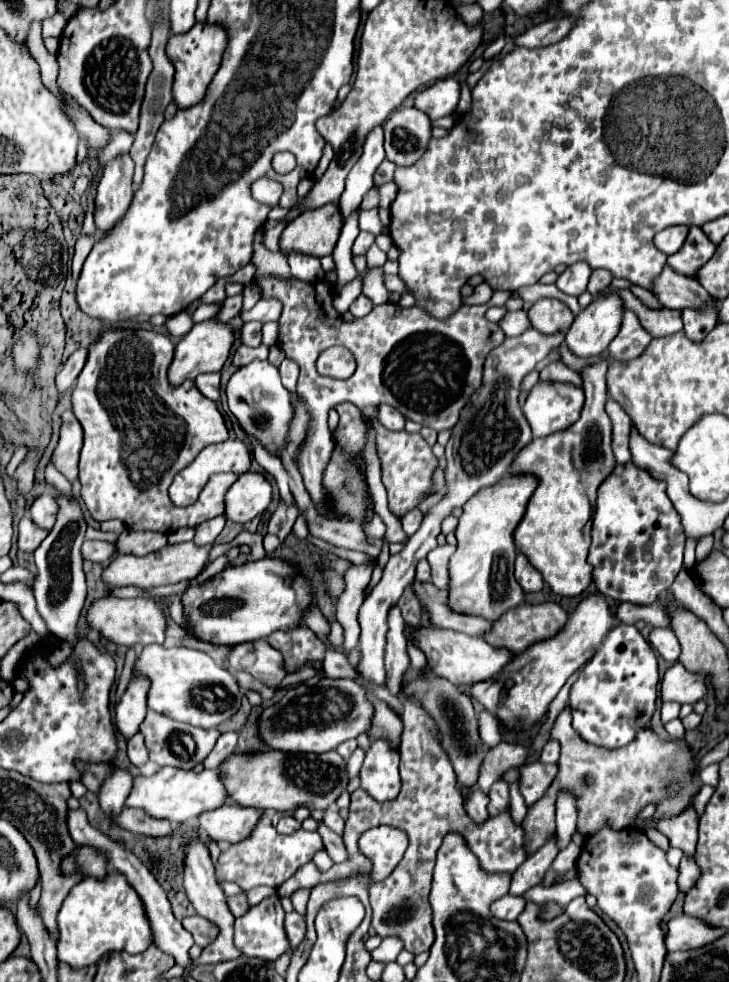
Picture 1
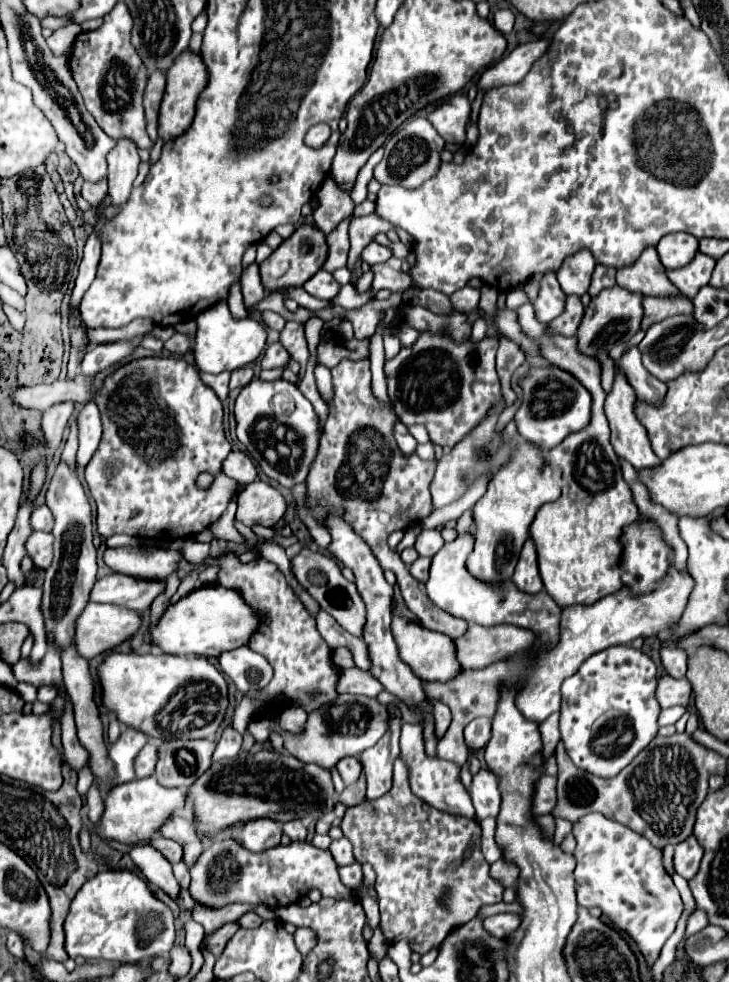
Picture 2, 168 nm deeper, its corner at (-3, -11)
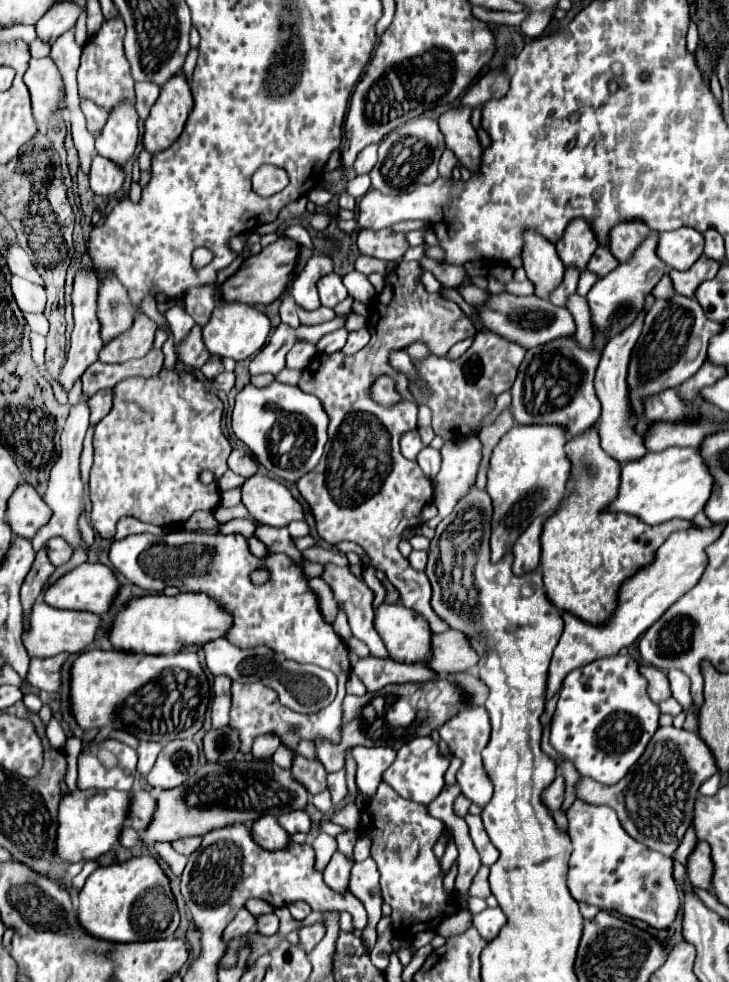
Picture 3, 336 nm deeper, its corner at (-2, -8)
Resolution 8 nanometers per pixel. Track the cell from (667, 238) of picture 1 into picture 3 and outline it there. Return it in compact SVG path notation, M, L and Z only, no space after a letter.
M680 227L676 231L660 233L658 237L658 257L672 269L688 269L702 255L704 237L692 227Z

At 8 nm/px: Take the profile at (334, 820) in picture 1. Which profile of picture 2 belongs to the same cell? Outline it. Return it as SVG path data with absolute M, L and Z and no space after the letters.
M341 838L341 840L333 840L331 846L329 846L329 852L337 864L337 868L341 866L349 866L355 862L355 856L353 856L353 848L349 844L347 838Z

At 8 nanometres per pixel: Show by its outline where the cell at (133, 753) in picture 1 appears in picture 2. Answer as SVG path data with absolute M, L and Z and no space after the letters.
M147 742L143 746L143 750L139 752L137 760L135 760L137 778L151 776L155 772L155 764L157 764L157 744L155 742Z

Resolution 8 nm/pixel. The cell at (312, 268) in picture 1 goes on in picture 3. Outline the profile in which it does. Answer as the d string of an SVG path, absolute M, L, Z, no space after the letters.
M328 273L328 275L324 275L324 277L316 283L316 287L318 287L318 295L320 295L322 305L324 305L324 307L330 307L330 309L336 307L340 301L344 301L346 295L348 295L348 289L344 287L342 277L340 277L338 273Z

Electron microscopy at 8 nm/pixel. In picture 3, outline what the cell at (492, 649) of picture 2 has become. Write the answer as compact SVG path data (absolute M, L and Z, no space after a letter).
M448 629L440 635L432 635L434 657L430 667L436 673L462 673L476 667L478 653L468 645L468 637L456 629Z

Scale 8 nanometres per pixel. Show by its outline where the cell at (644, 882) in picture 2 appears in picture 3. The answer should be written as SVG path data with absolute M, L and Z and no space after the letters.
M574 801L566 817L574 847L568 873L572 897L580 903L596 905L602 911L644 921L656 931L668 929L680 909L678 885L672 879L672 859L636 843L622 829L618 815L606 805L596 807Z

